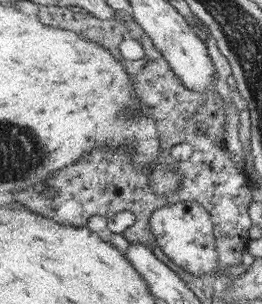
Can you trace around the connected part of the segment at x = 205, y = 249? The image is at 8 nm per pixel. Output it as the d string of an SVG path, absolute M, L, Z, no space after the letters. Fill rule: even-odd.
M199 202L161 203L152 216L152 229L158 244L179 266L193 274L209 274L211 279L219 266L215 249L215 226L209 210Z

